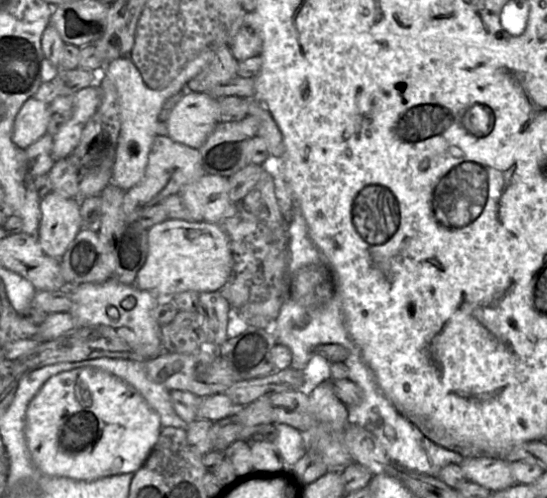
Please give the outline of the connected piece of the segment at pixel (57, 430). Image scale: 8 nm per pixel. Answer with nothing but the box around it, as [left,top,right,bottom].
[25,367,162,481]

